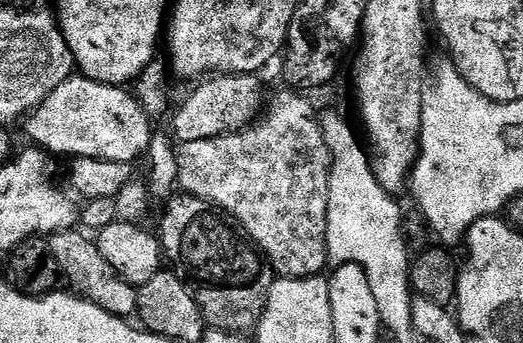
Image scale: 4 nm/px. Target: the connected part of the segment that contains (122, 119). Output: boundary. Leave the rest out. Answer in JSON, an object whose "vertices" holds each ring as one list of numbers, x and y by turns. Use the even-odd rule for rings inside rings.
{"vertices":[[63,78,62,83,48,93,46,100,25,116,29,142,54,157,70,155,129,164,133,164,134,159,141,160,148,146,148,116,137,98,131,92,129,95,125,86,77,78]]}

